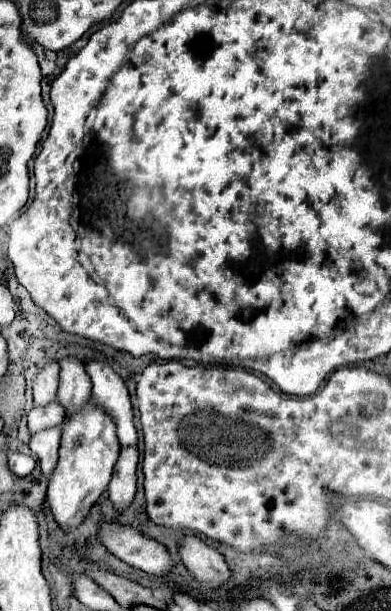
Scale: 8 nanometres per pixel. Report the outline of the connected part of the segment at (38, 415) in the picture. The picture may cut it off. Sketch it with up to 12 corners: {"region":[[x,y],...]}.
{"region":[[58,401],[32,407],[28,413],[30,435],[64,421]]}

